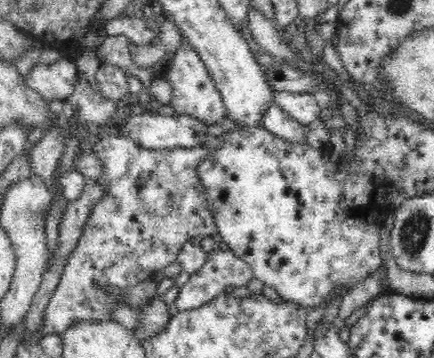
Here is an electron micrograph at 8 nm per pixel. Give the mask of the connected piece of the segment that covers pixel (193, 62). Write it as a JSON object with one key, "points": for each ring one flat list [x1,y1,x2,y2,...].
{"points":[[183,39,176,49,170,69,165,74,157,75,157,77,171,82,173,97,170,105,179,114,193,116,198,120,204,120,206,124,210,125,214,123,221,124,229,119,221,93,215,87,215,83,209,76,207,67,201,61,199,54,187,39]]}

